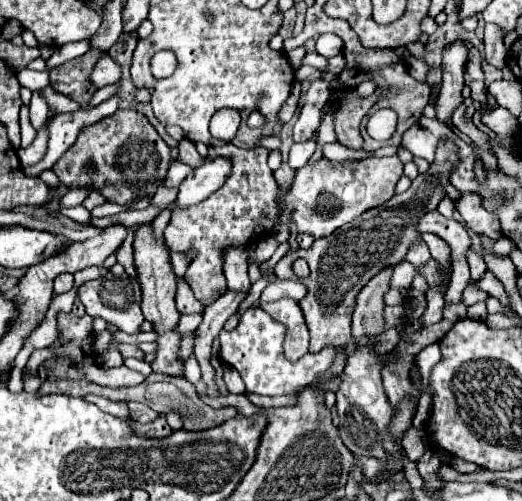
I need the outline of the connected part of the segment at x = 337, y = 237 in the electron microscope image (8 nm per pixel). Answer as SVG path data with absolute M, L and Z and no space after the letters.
M442 143L438 147L434 165L430 165L430 171L418 175L408 191L394 195L390 201L386 201L380 207L368 209L352 223L346 223L342 229L336 229L330 237L316 239L310 249L290 251L286 257L282 257L276 263L274 269L280 279L296 279L296 275L292 273L292 263L296 259L306 259L310 267L310 277L302 279L302 283L308 287L308 295L300 301L300 307L306 317L306 325L310 329L310 353L320 353L324 347L336 349L336 359L332 369L326 369L326 373L320 373L316 379L326 381L342 373L346 363L344 347L346 341L350 341L350 317L358 291L378 271L400 263L406 257L408 247L420 239L420 233L416 231L414 225L424 213L436 209L440 199L444 197L440 185L448 183L448 173L456 163L458 163L458 155L454 145Z

